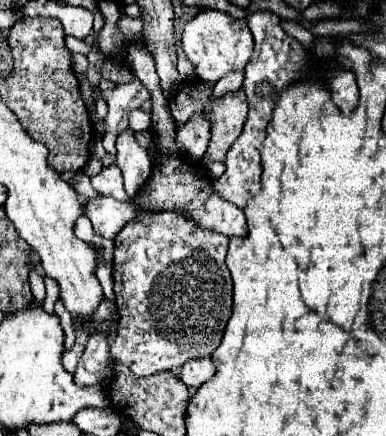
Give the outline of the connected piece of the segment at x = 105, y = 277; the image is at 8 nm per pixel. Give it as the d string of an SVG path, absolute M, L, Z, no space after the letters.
M104 264L98 266L98 280L100 280L102 288L104 288L104 298L108 298L108 300L114 302L114 292L112 292L112 270L110 270L108 266L104 266Z

